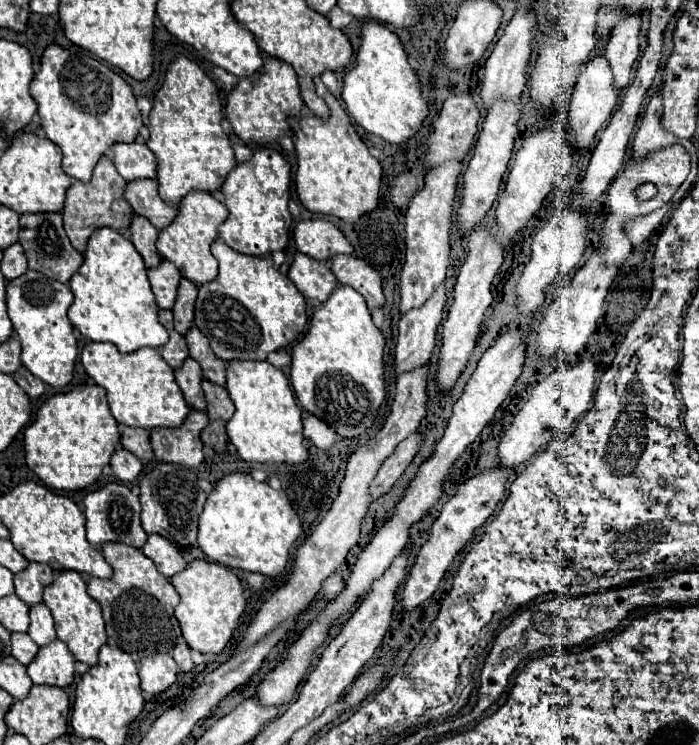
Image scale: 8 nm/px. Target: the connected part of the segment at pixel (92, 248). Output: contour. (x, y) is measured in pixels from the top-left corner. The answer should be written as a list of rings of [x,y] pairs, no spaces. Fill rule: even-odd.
[[[95,230],[87,242],[85,260],[77,274],[69,280],[75,296],[69,306],[71,324],[93,342],[111,342],[119,352],[135,352],[137,348],[159,348],[169,334],[157,320],[157,304],[147,280],[147,266],[131,240],[117,230]]]

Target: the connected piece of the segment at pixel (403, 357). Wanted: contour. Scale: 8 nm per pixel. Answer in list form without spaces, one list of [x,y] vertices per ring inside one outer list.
[[[441,284],[435,294],[419,308],[419,310],[411,310],[409,314],[405,314],[399,320],[399,336],[397,336],[397,346],[395,346],[395,374],[401,376],[405,372],[411,372],[415,368],[421,368],[429,362],[433,348],[435,348],[435,336],[437,336],[437,326],[443,318],[443,308],[447,304],[447,292],[445,286]]]

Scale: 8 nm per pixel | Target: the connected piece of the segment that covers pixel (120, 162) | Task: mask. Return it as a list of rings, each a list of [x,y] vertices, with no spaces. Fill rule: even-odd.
[[[115,142],[111,146],[113,164],[125,180],[155,178],[155,156],[143,142]]]

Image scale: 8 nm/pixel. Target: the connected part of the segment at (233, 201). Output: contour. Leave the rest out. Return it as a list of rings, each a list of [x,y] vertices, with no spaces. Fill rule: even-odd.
[[[257,148],[249,160],[239,162],[227,174],[221,186],[229,216],[219,226],[219,238],[233,250],[247,256],[265,256],[273,250],[283,250],[289,242],[289,230],[293,222],[287,208],[289,180],[291,168],[273,148]]]

